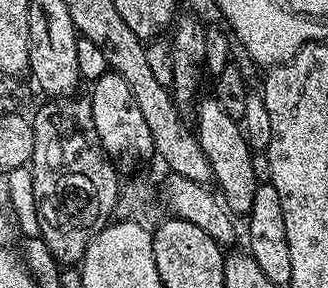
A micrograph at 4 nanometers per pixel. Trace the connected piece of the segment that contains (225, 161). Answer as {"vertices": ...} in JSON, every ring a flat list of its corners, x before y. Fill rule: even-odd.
{"vertices":[[213,96,204,98,196,106,196,111,198,110,196,135,204,156,208,156,208,164,212,168,213,185,218,185,217,193,231,215,249,215,254,193,260,184,260,179,252,168,252,151,242,134,239,119,228,116,228,112,220,108,220,104]]}

